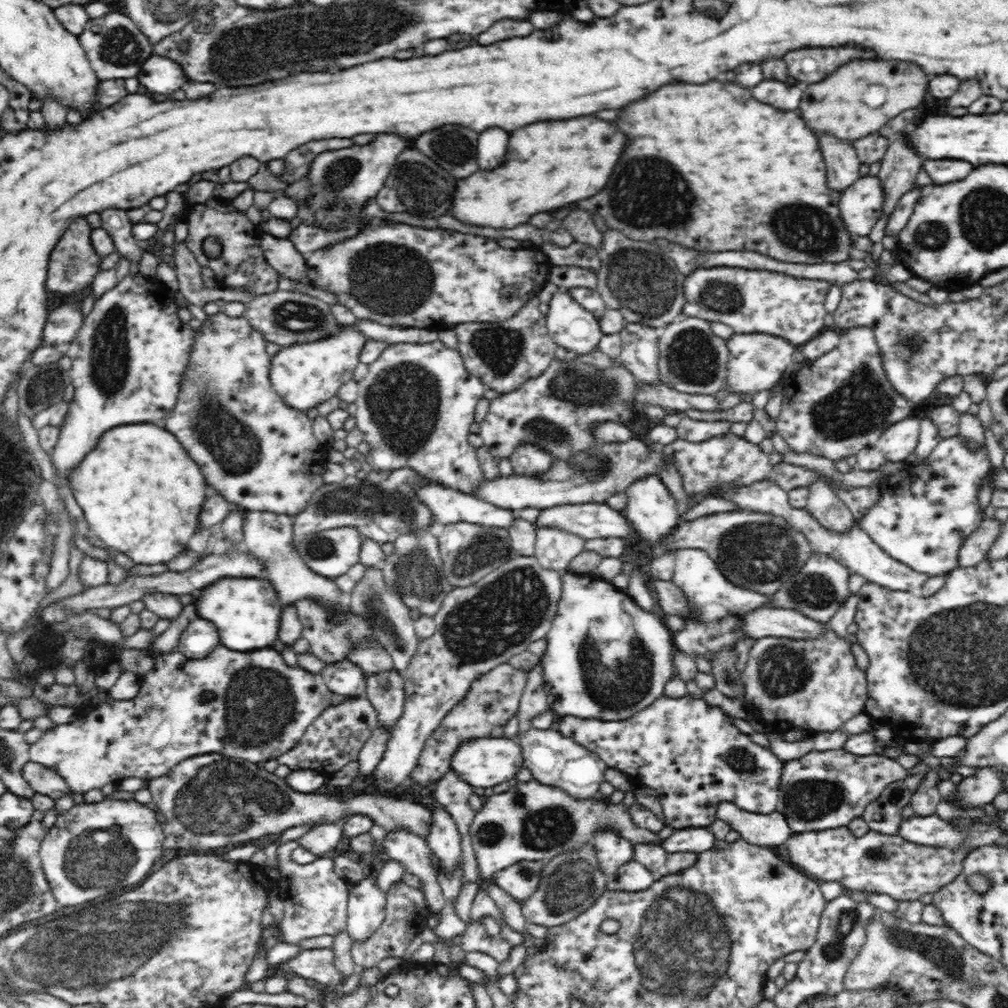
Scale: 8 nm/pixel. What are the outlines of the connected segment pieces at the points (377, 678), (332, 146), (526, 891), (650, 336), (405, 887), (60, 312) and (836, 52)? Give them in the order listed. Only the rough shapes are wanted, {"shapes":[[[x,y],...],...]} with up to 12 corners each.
{"shapes":[[[396,668],[366,676],[364,696],[379,726],[394,726],[405,703]],[[348,138],[316,140],[285,156],[279,178],[287,185],[308,174],[311,162],[327,150],[349,148]],[[522,860],[495,874],[520,904],[541,881],[546,860]],[[640,322],[620,332],[620,363],[637,382],[662,383],[659,330]],[[411,879],[394,882],[382,924],[354,939],[356,966],[402,958],[427,926],[423,894]],[[81,303],[48,312],[44,344],[71,343],[85,319]],[[810,48],[784,56],[790,76],[814,84],[844,62],[872,60],[860,48]]]}

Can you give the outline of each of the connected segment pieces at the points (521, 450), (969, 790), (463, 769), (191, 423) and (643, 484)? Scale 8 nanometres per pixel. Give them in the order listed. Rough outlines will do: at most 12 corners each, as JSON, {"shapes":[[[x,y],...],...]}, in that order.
{"shapes":[[[522,445],[507,459],[514,473],[542,477],[553,464],[551,454]],[[980,768],[956,785],[963,806],[990,804],[1004,790],[1002,772]],[[464,739],[451,769],[476,788],[508,785],[523,767],[514,739]],[[249,319],[193,335],[166,428],[240,510],[325,486]],[[658,475],[630,484],[621,514],[650,547],[680,524]]]}

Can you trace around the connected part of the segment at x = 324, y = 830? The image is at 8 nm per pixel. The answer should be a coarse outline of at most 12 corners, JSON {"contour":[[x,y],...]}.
{"contour":[[345,816],[312,827],[299,845],[316,858],[328,856],[342,840]]}

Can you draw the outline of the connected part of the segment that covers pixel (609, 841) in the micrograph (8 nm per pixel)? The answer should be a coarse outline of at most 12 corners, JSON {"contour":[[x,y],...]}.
{"contour":[[594,831],[606,876],[633,859],[634,845],[612,831]]}

